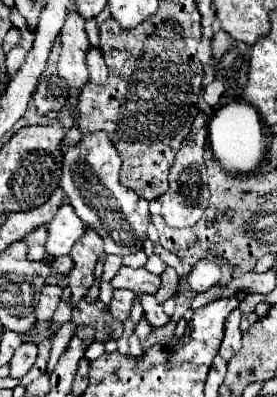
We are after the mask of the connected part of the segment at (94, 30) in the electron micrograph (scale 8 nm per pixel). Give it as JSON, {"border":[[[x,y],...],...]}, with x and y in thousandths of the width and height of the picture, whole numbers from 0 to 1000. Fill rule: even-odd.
{"border":[[[314,48],[307,55],[307,73],[325,108],[343,108],[343,118],[365,128],[365,108],[357,108],[357,76],[347,48]]]}

